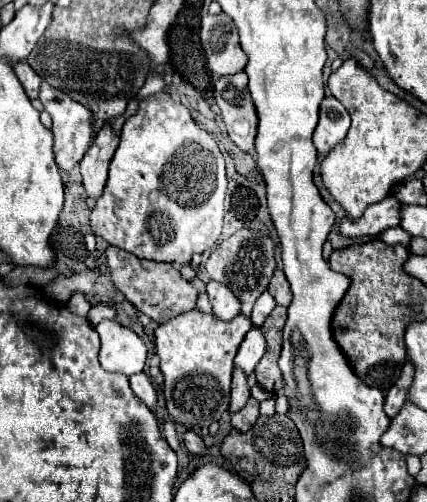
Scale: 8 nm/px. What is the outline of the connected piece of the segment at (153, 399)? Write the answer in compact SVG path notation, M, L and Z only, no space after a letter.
M137 373L137 375L131 375L131 377L129 377L129 383L131 383L133 393L135 393L149 409L153 409L155 403L157 403L157 393L155 393L149 377L147 377L145 373Z

